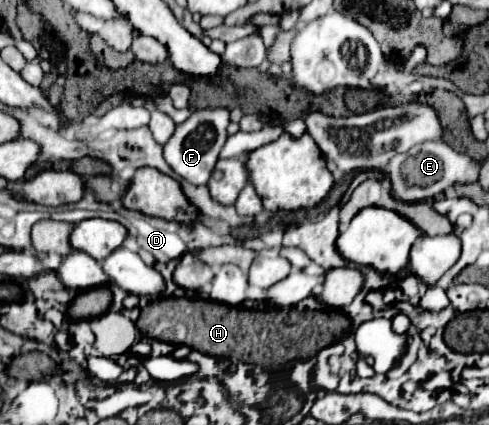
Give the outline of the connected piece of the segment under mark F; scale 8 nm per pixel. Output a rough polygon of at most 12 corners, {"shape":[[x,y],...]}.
{"shape":[[193,109],[165,161],[205,185],[227,141],[227,109]]}

